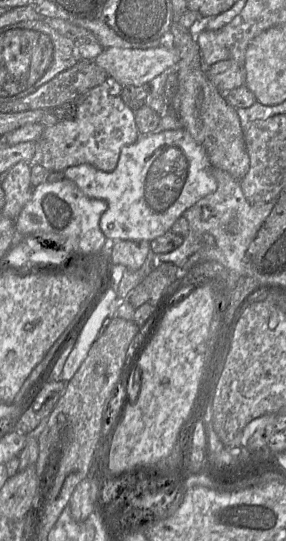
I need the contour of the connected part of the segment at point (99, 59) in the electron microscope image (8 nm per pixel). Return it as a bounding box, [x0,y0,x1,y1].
[93,46,179,86]

